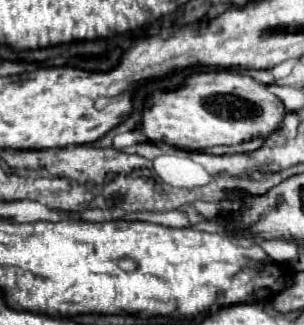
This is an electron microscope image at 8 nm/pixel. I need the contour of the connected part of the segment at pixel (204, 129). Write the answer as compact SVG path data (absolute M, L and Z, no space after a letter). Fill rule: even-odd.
M219 70L219 72L197 72L189 76L183 88L175 92L155 92L149 100L151 106L143 110L143 128L141 132L153 142L165 142L173 148L189 148L189 150L207 150L213 146L237 146L241 142L249 142L253 138L269 138L283 126L287 110L283 102L269 92L269 86L253 80L251 76Z

